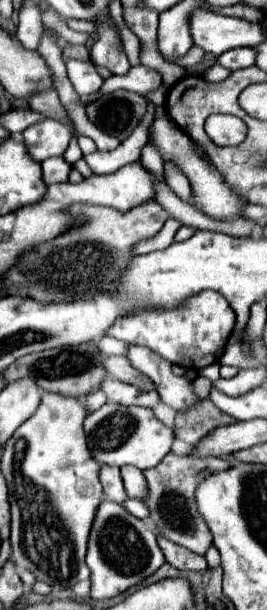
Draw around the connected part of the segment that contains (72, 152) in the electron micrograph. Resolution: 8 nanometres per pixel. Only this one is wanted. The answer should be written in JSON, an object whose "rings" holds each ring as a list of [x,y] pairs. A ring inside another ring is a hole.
{"rings":[[[74,133],[74,139],[70,141],[70,147],[66,149],[66,153],[64,153],[64,159],[70,163],[70,165],[74,165],[78,159],[82,159],[82,151],[80,151],[80,147],[78,147],[77,134]]]}

